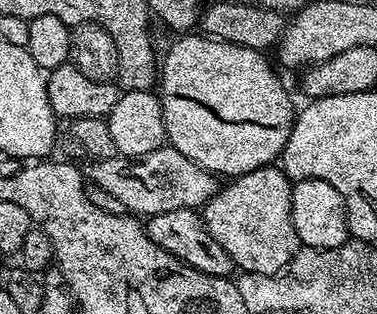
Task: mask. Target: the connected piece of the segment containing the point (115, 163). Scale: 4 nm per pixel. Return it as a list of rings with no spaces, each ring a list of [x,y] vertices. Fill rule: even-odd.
[[[169,144],[147,153],[145,157],[128,160],[120,155],[92,159],[82,165],[84,177],[94,186],[104,188],[121,201],[124,211],[148,218],[161,212],[200,209],[219,189],[216,175],[182,156]]]

